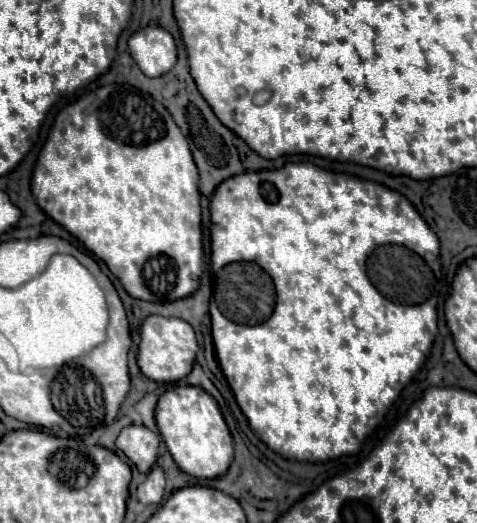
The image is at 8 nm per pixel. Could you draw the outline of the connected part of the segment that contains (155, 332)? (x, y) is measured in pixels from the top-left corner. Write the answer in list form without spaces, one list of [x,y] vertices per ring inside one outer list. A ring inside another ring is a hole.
[[[147,316],[141,326],[137,364],[139,364],[139,370],[155,382],[179,382],[191,372],[197,348],[199,344],[197,344],[195,332],[185,320],[165,318],[165,316]]]

